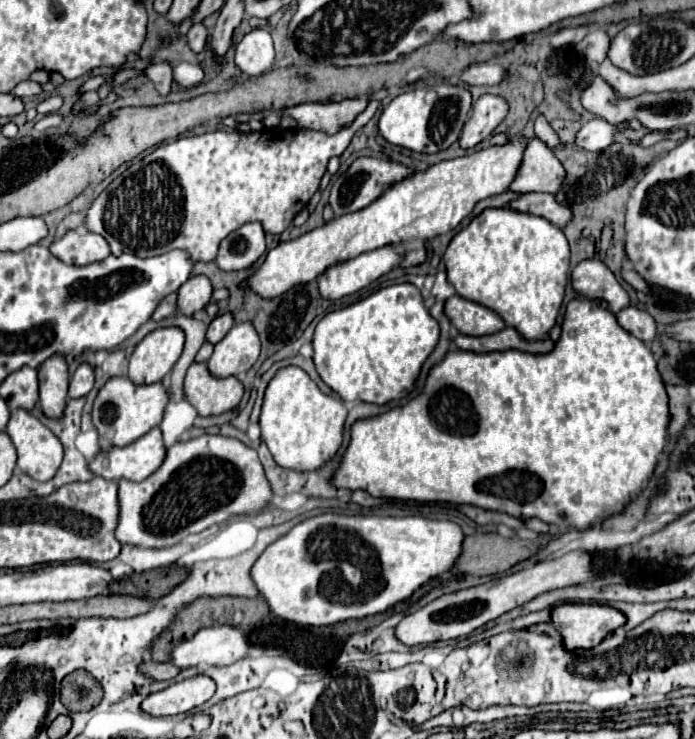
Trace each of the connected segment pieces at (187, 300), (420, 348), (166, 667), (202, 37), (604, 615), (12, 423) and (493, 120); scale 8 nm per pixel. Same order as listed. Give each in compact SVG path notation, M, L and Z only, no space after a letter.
M205 275L189 277L189 281L185 281L177 291L177 295L179 295L179 299L177 299L179 313L181 315L193 315L195 311L203 309L209 303L211 293L213 293L211 281Z
M413 283L391 285L379 289L363 301L357 301L349 307L327 313L315 327L313 335L313 363L319 377L335 391L343 401L369 401L385 405L391 399L401 399L415 387L415 377L423 361L435 349L439 339L439 323L429 315L421 291Z
M149 661L149 663L145 663L145 665L141 667L141 671L143 671L145 675L149 675L149 677L161 681L161 679L173 679L181 669L179 669L177 665L173 665L173 663L157 663L157 661Z
M193 23L189 33L187 33L187 41L191 45L193 51L203 51L205 43L207 43L207 29L203 23Z
M565 603L553 607L551 623L561 633L563 647L575 651L599 645L609 631L623 627L625 615L609 605Z
M17 409L11 413L7 429L5 429L17 449L17 467L21 471L25 471L27 475L31 475L33 479L39 481L47 481L51 479L51 475L55 475L55 471L59 469L59 463L63 461L63 447L59 443L59 439L37 419L33 417L29 411Z
M481 95L473 109L471 117L463 127L463 133L459 137L459 145L463 149L473 149L477 143L487 139L495 127L505 119L509 107L507 101L499 95Z

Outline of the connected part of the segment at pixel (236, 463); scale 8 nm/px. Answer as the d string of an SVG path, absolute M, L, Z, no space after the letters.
M201 435L167 447L161 467L143 481L119 479L119 523L115 537L125 545L169 547L233 515L261 513L271 501L271 485L257 451L233 437Z

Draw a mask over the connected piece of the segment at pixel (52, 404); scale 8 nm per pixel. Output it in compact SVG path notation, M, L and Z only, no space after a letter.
M53 355L39 365L39 405L47 417L63 415L67 403L69 373L61 355Z

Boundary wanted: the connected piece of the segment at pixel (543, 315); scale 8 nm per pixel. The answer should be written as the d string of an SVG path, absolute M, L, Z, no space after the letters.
M511 207L485 209L451 239L443 261L457 295L493 309L525 339L545 339L555 325L569 275L569 243L551 221Z

